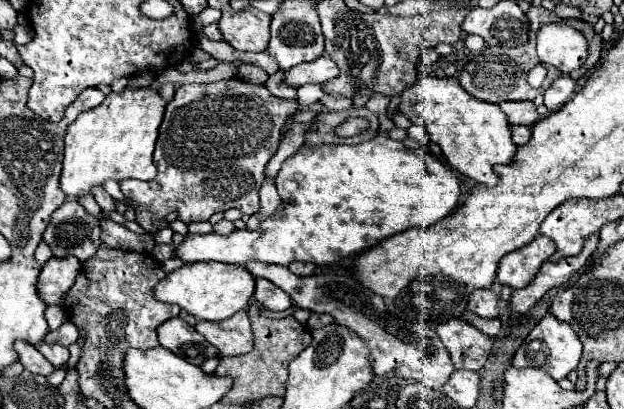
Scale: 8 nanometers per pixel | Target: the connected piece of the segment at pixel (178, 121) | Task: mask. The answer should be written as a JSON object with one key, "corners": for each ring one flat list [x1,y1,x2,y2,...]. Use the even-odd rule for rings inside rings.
{"corners":[[242,78,200,84,196,86,196,98,174,98,166,106,154,150,154,164,158,168,158,176,150,182,124,180,120,184,124,196,136,202,136,222,148,232,156,232,158,228,152,222,168,216,170,212,176,212,178,218,190,218,186,220,186,224,208,220,212,214,226,212,230,208,238,208,242,214,248,216,256,214,260,208,258,190,264,182,264,168,270,162,272,154,278,150,286,118,292,116,298,108,298,100,276,98,268,92,266,86,250,84]]}

